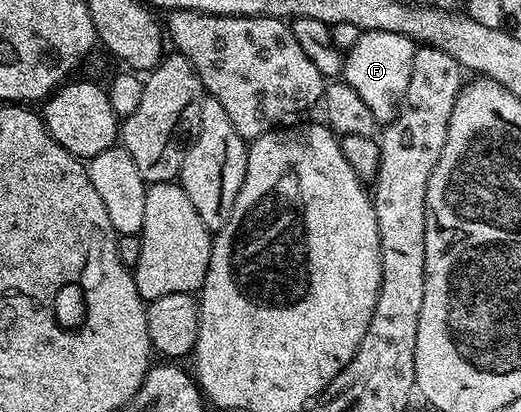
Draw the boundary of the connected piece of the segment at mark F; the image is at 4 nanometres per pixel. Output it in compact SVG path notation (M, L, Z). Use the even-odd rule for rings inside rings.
M365 30L358 43L344 53L342 79L361 96L379 124L389 123L400 111L409 89L417 48L415 41L403 33Z

